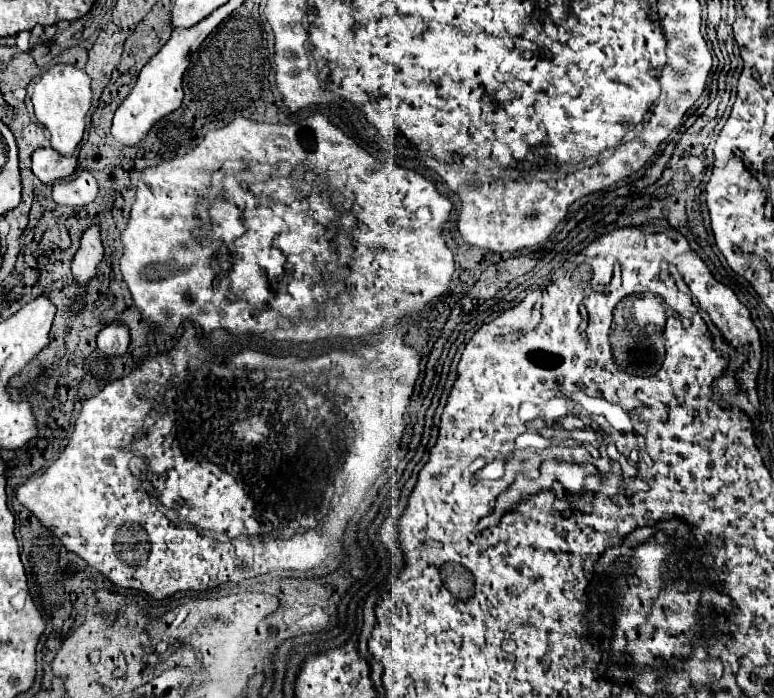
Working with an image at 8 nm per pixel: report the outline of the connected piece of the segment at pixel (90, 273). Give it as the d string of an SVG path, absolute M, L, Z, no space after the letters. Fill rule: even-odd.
M97 225L87 227L83 237L81 237L81 247L73 255L73 263L71 263L73 277L81 285L81 289L85 289L87 283L95 277L97 265L101 263L103 253L105 253L105 249L103 249L103 243L101 243L99 227Z

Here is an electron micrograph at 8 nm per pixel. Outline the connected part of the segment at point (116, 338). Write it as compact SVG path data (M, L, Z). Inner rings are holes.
M121 321L105 325L97 333L97 347L107 355L123 355L129 347L129 329Z

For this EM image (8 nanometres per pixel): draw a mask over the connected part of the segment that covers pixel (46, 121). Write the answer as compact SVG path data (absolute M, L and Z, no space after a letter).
M53 65L43 77L35 83L33 89L35 117L51 133L51 147L61 155L71 155L83 139L85 115L91 107L91 79L83 69L73 65Z

